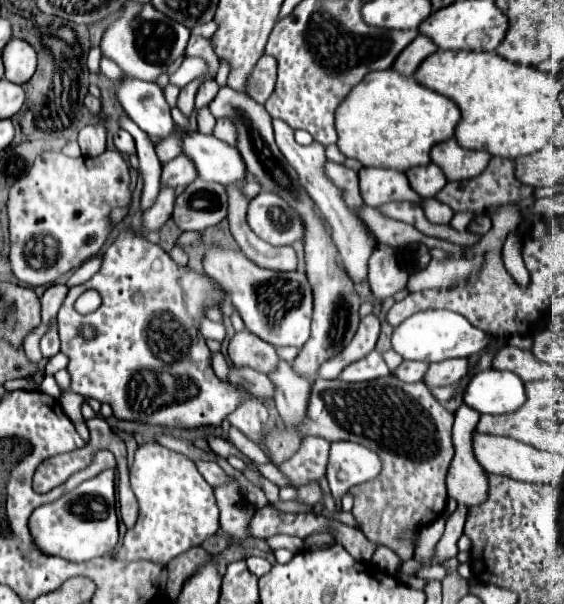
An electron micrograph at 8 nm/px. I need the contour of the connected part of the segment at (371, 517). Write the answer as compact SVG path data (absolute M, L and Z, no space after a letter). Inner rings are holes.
M380 377L364 383L346 383L342 379L316 379L312 385L308 415L302 425L304 435L320 435L326 441L354 441L370 451L378 453L382 471L374 481L356 485L348 493L354 497L354 517L362 523L362 531L370 541L378 541L390 547L400 561L412 559L410 533L436 521L446 509L446 471L454 457L452 445L452 423L454 415L434 399L430 389L418 383L402 383L396 377Z

